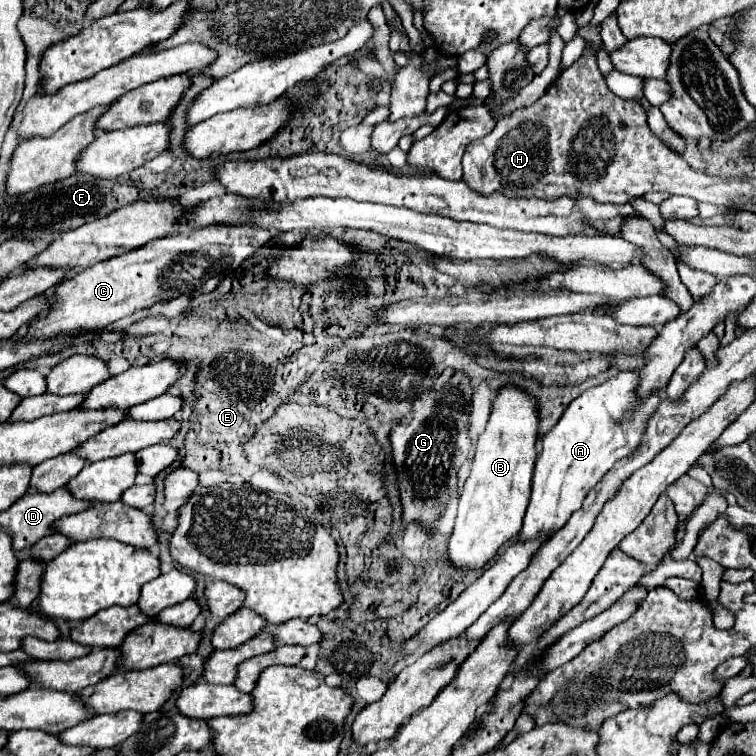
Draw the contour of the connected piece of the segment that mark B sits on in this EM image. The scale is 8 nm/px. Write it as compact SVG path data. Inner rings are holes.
M512 386L498 392L492 404L492 414L486 424L484 434L478 440L476 458L472 464L472 472L462 488L460 506L458 506L458 518L452 532L452 538L448 542L448 558L454 566L466 566L466 568L482 568L492 556L496 556L498 548L520 534L522 530L522 518L530 500L530 486L532 486L532 474L534 474L534 462L538 458L536 452L538 442L538 416L536 416L536 400Z

